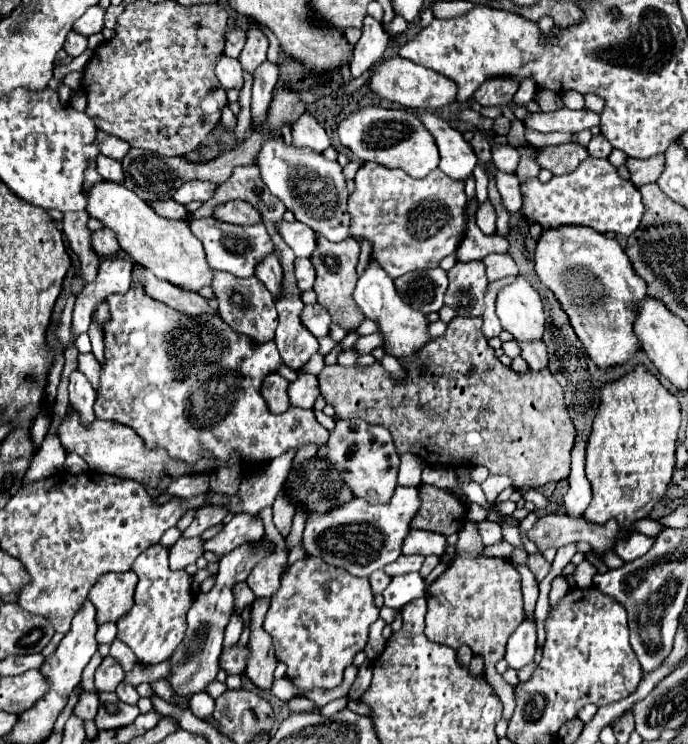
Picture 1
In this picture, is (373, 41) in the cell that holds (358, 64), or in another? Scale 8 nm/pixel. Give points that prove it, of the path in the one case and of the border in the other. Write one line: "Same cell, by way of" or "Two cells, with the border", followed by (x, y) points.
Same cell, by way of (367, 54)

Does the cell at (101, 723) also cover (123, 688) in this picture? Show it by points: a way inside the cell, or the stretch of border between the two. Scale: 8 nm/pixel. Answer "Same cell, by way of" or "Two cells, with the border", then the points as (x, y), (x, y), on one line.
Two cells, with the border (115, 692), (118, 694), (120, 701), (123, 701), (128, 705), (137, 705)

